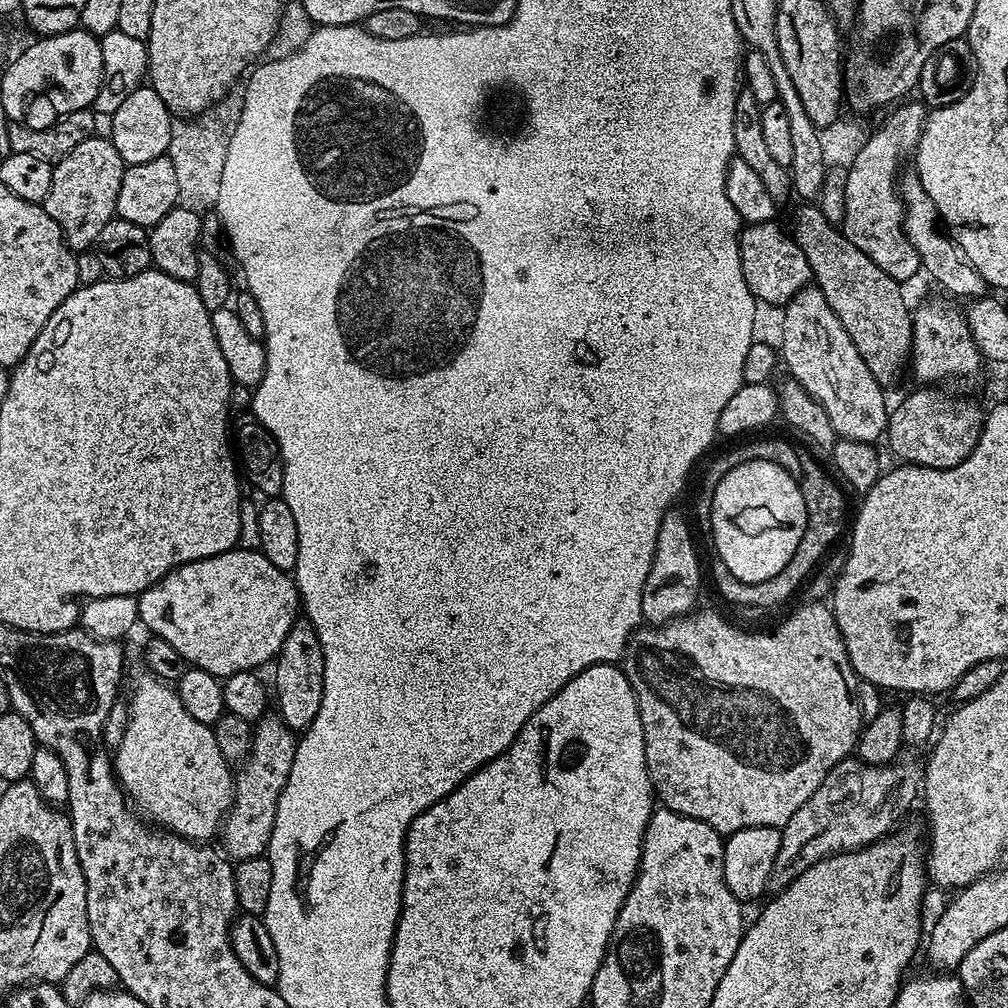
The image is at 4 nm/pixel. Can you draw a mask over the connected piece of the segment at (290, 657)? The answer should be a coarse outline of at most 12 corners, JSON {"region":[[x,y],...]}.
{"region":[[297,622],[274,661],[274,704],[300,734],[322,706],[318,634]]}

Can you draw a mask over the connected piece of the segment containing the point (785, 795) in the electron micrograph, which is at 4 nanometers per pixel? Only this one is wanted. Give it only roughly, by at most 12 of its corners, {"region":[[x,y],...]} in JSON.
{"region":[[824,602],[693,610],[622,667],[655,799],[783,829],[853,755]]}

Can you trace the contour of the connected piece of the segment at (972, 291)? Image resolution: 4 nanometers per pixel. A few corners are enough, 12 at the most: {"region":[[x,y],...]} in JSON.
{"region":[[915,171],[899,177],[904,233],[921,269],[966,302],[982,274],[948,235]]}

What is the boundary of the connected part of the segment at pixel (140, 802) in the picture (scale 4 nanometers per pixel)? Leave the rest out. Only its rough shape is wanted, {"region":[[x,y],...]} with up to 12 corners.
{"region":[[154,675],[132,680],[116,779],[153,825],[211,841],[233,769]]}

